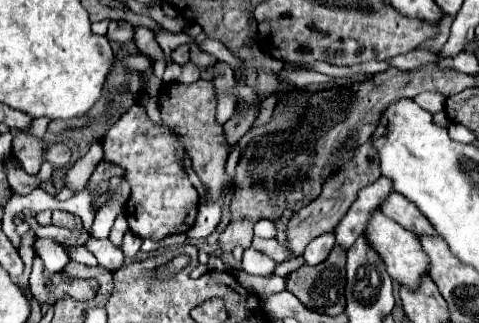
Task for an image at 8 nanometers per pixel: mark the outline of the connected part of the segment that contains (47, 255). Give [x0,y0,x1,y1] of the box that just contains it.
[36,239,70,287]

